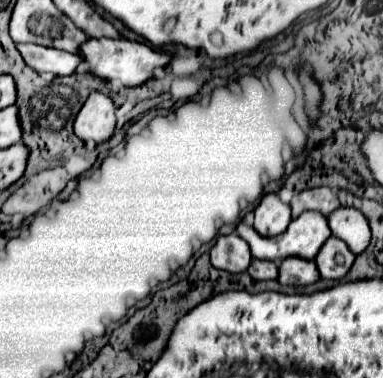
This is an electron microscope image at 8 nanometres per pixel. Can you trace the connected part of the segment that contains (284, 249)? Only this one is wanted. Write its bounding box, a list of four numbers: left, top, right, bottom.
[235,212,331,262]

